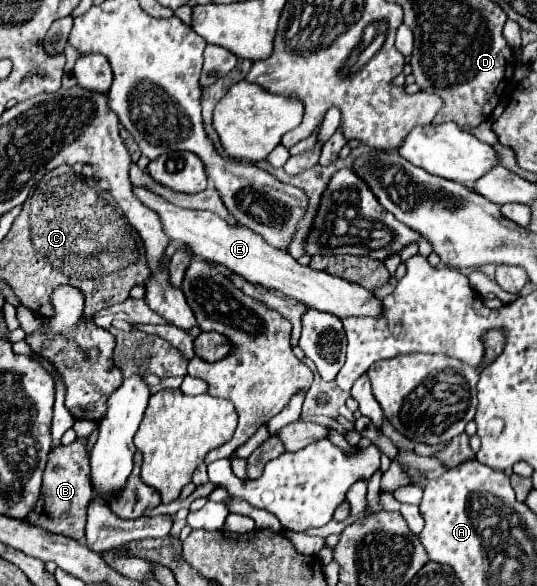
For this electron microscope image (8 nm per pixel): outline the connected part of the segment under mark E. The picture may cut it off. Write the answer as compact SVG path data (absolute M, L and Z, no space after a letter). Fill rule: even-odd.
M133 187L133 193L137 195L137 199L143 205L153 209L161 217L163 231L169 239L189 245L191 251L197 257L201 257L203 261L223 265L225 269L229 269L235 275L241 275L249 283L283 291L285 295L291 295L293 299L299 299L299 301L307 303L309 307L315 307L325 313L333 313L341 319L349 317L349 315L375 317L381 313L381 299L377 299L373 293L369 293L361 285L327 275L325 271L313 271L309 267L299 265L291 255L287 255L285 251L281 251L277 247L271 247L269 243L263 241L261 235L255 235L255 231L251 231L247 227L241 227L241 225L231 227L229 223L225 223L219 215L215 215L211 211L181 209L143 187L141 189Z

